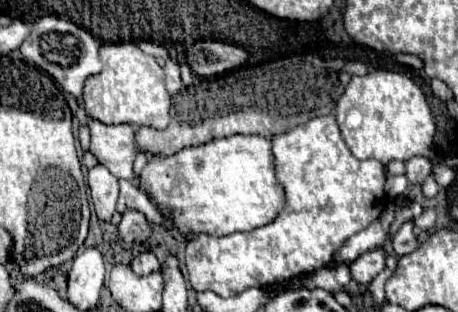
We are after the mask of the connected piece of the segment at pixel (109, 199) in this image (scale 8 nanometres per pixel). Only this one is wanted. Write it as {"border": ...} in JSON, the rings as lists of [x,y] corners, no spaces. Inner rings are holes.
{"border":[[[97,164],[89,170],[87,182],[91,188],[91,198],[93,198],[97,216],[101,220],[109,222],[111,214],[115,212],[115,204],[117,204],[117,196],[119,196],[117,178],[103,164]]]}

